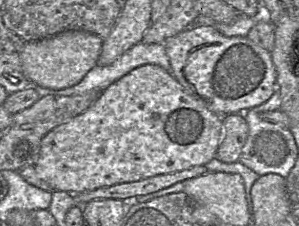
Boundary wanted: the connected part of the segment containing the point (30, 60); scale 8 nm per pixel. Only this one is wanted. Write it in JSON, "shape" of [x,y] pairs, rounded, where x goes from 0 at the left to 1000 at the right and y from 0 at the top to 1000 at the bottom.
{"shape":[[[231,133],[137,177],[87,186],[64,230],[80,336],[127,381],[217,394],[264,367],[324,288],[344,173],[311,146]]]}

